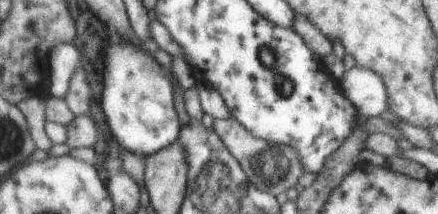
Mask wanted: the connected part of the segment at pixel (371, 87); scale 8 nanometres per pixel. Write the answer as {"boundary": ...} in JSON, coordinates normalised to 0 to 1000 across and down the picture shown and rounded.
{"boundary":[[[808,304],[785,332],[779,364],[781,439],[797,463],[808,514],[817,514],[817,533],[838,551],[863,547],[886,505],[881,411],[868,355],[854,346],[849,327],[831,327]]]}

